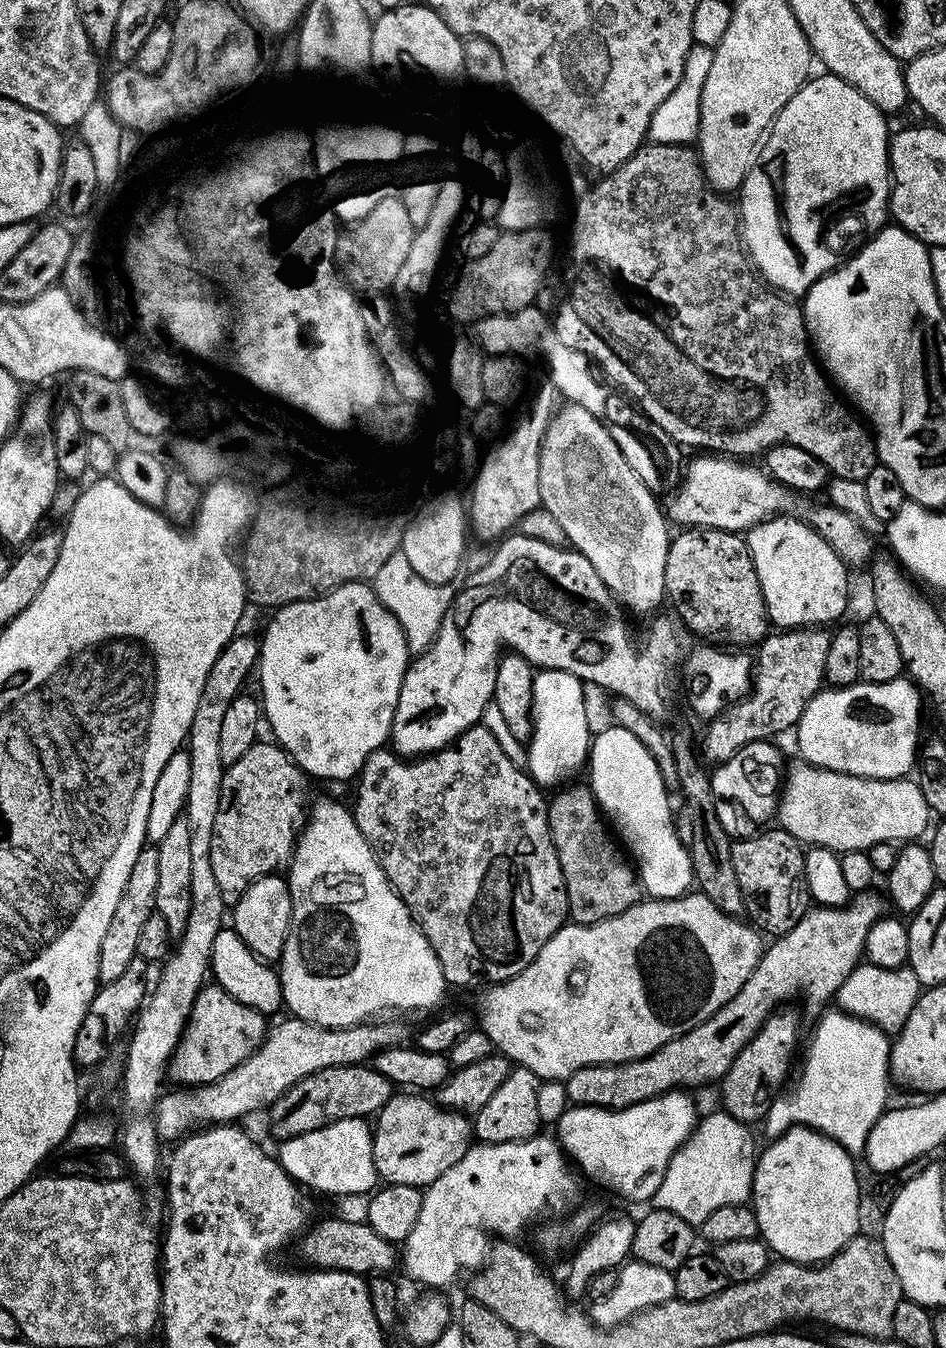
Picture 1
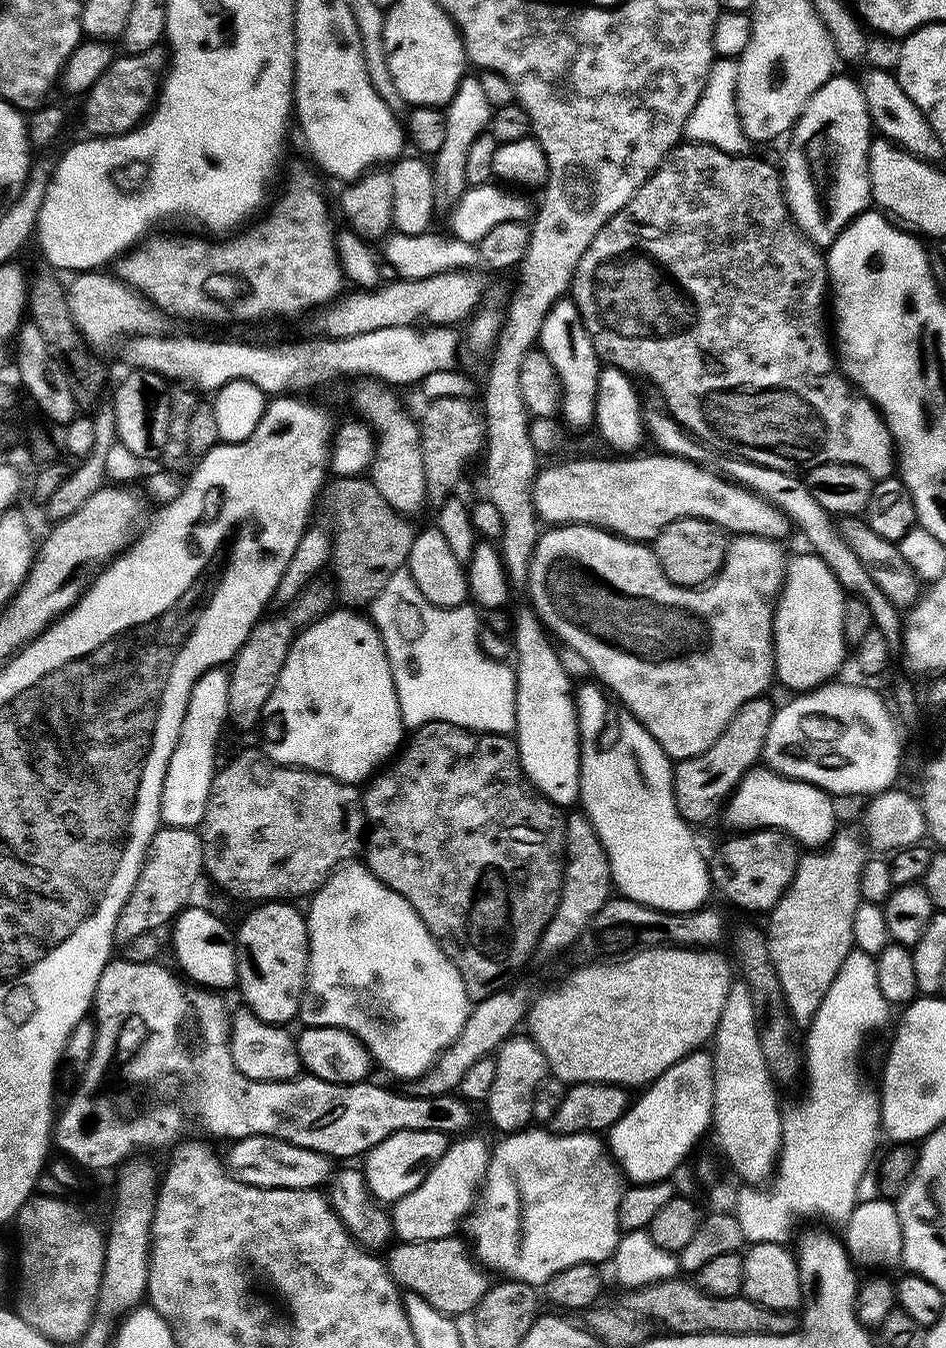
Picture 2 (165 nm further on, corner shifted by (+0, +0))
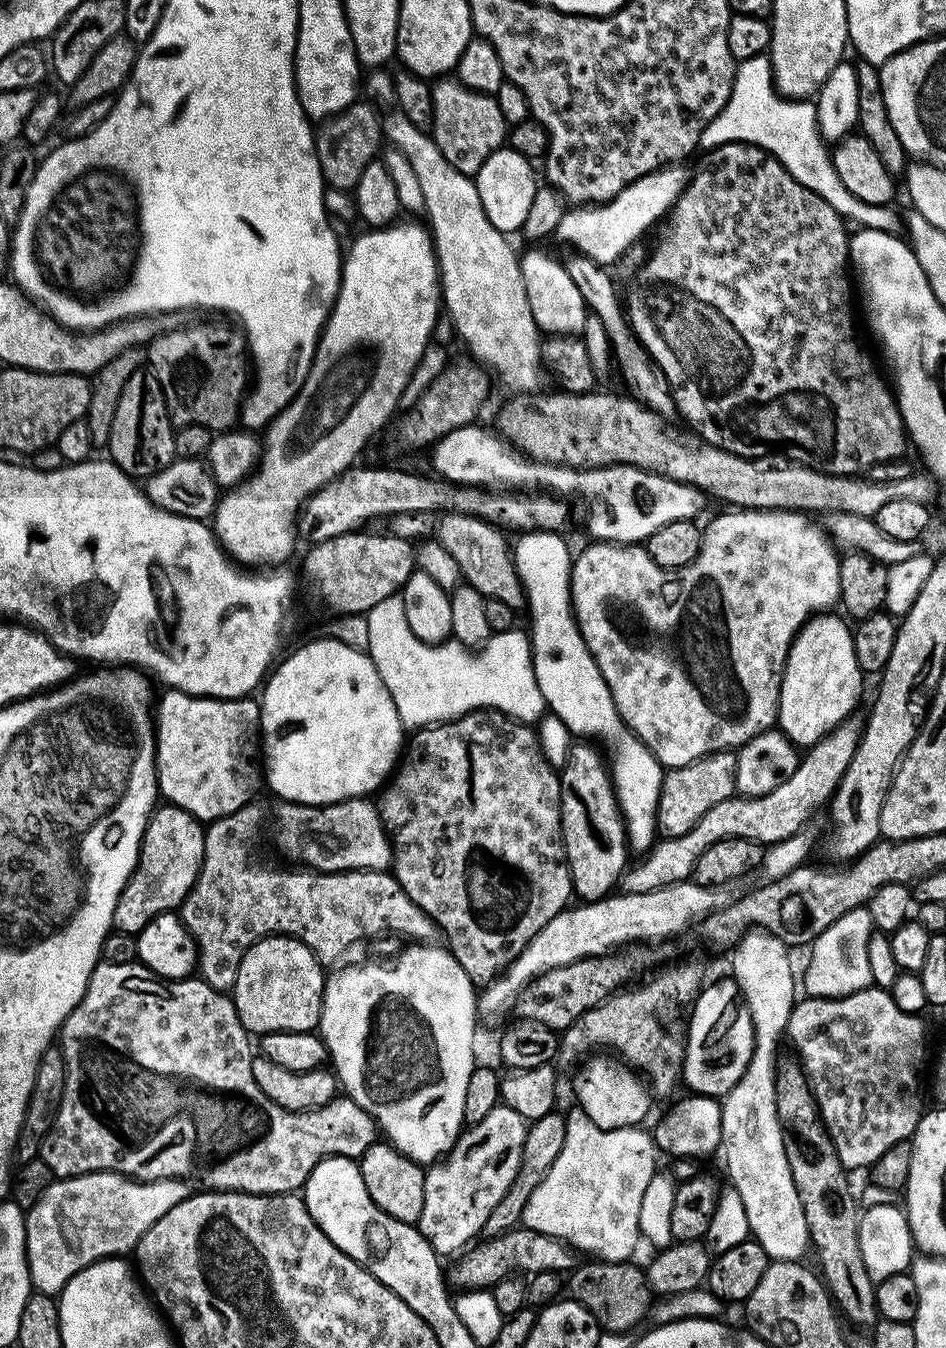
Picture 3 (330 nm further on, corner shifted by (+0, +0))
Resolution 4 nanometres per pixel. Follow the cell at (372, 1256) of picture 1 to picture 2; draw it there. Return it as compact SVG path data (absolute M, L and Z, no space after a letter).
M455 1235L393 1243L387 1249L386 1263L397 1288L412 1296L421 1296L430 1302L430 1306L434 1306L434 1310L453 1318L471 1312L482 1294L486 1294L490 1276L470 1251L469 1245L467 1248L460 1239L459 1235Z

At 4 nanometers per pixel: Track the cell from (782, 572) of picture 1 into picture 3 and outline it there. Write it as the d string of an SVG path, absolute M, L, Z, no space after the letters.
M816 614L802 625L788 647L784 674L780 677L779 731L793 744L807 750L849 719L860 700L865 673L854 658L852 628L833 614Z

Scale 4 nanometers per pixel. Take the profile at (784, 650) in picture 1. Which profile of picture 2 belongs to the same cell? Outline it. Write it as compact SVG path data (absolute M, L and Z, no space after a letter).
M768 698L751 700L730 718L726 730L718 734L714 746L694 758L675 761L672 769L672 789L678 814L686 823L699 826L704 824L732 796L737 784L753 765L761 759L766 730L770 730L770 722L774 704Z

